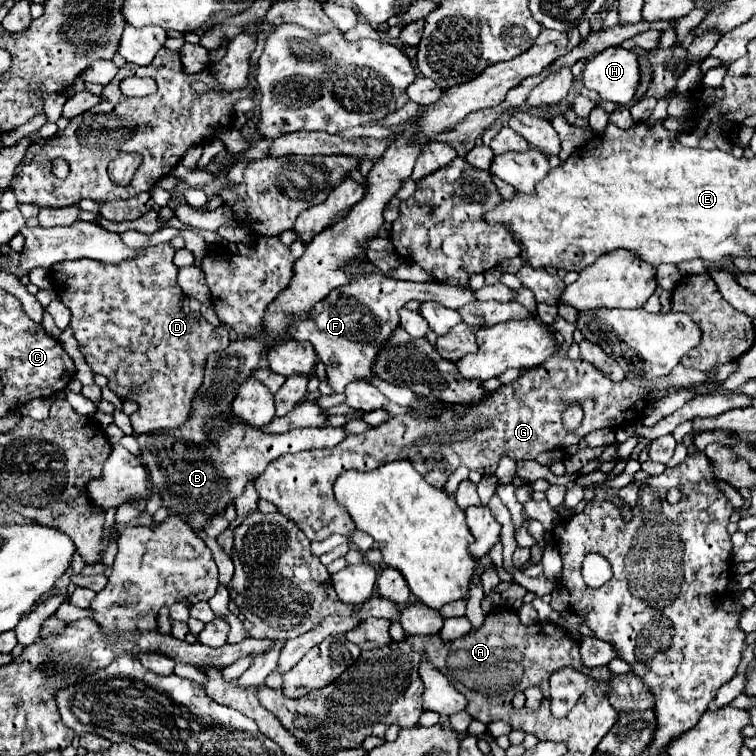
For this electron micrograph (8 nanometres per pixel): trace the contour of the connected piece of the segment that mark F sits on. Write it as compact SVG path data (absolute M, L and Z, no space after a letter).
M382 274L356 276L352 278L348 286L340 286L332 290L332 294L328 294L324 302L318 302L306 318L294 320L288 326L288 334L294 340L300 340L300 342L306 340L314 346L318 360L326 366L330 386L336 392L344 392L348 382L374 376L372 366L374 366L376 354L380 352L382 344L400 324L398 310L408 300L434 300L438 304L444 304L446 308L458 310L460 306L474 302L476 298L470 292L470 288L444 286L440 282L436 284L404 282L404 280L394 280Z

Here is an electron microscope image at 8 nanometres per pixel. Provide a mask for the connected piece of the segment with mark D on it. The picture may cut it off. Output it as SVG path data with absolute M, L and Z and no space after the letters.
M158 244L152 248L142 248L140 254L136 254L136 258L128 260L128 262L120 262L120 264L104 264L104 262L96 262L96 260L88 260L88 258L80 258L80 260L72 260L72 262L58 262L56 266L52 266L50 274L52 274L52 284L54 290L58 292L60 300L70 308L70 326L74 330L74 338L80 342L80 350L84 352L88 364L92 366L92 370L96 374L102 374L108 378L108 388L122 400L134 400L140 408L130 416L132 420L132 428L136 434L146 434L146 432L154 432L160 428L176 428L180 424L184 424L190 416L192 410L192 400L196 396L198 386L204 380L204 362L208 358L208 354L216 352L216 350L224 350L230 344L230 334L226 326L212 326L200 312L192 312L188 306L188 296L180 290L180 286L176 284L176 266L172 262L174 258L174 250L170 244Z

